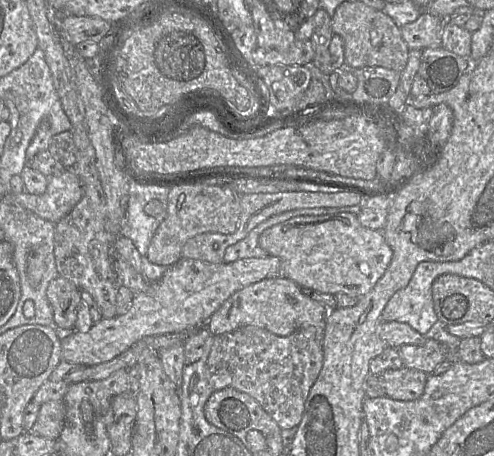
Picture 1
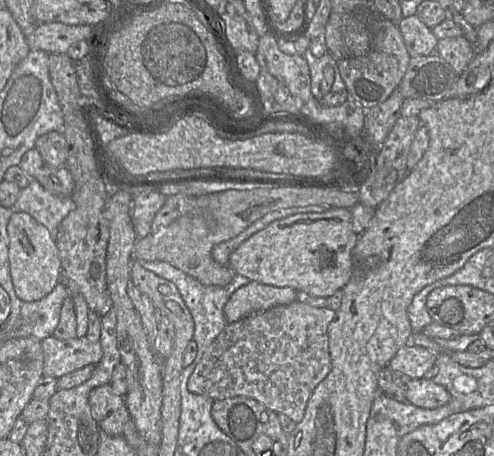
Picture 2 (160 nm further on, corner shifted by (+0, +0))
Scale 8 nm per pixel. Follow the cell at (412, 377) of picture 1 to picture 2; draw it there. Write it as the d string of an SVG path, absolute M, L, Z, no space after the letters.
M407 379L405 381L406 400L420 408L434 409L446 405L451 395L431 379Z

